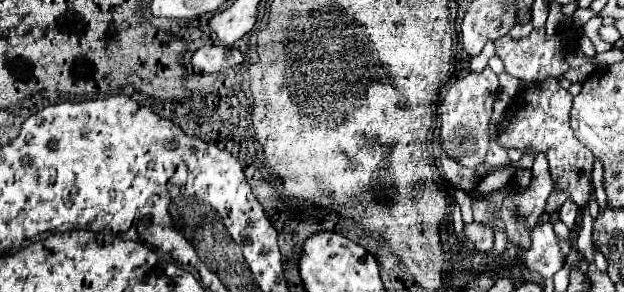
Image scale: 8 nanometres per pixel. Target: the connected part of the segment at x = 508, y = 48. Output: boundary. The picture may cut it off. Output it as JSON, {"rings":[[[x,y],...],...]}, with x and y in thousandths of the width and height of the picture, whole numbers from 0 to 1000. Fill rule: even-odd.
{"rings":[[[915,82],[893,103],[883,137],[873,130],[873,96],[854,103],[845,130],[832,130],[832,137],[819,137],[816,116],[803,123],[793,144],[793,171],[796,171],[796,192],[806,205],[813,253],[829,260],[838,281],[848,281],[848,274],[854,281],[854,274],[873,274],[880,260],[899,267],[912,240],[912,219],[905,199],[918,164],[925,164],[925,151],[928,151],[928,110],[925,110],[925,89]]]}

